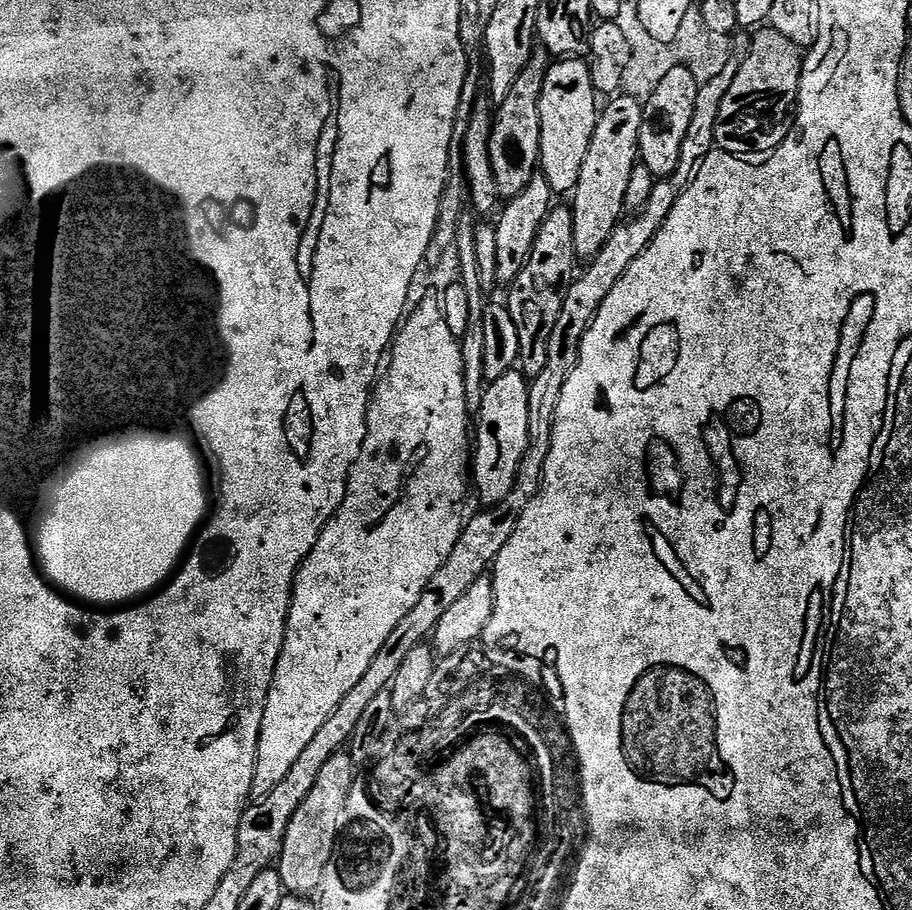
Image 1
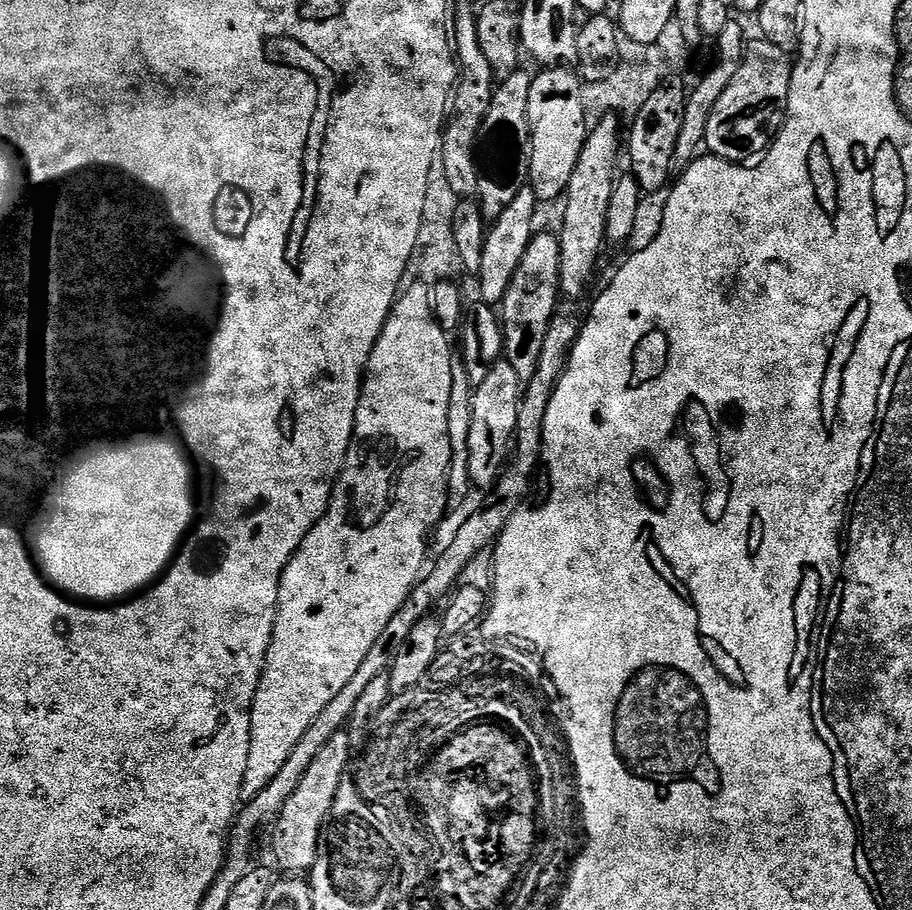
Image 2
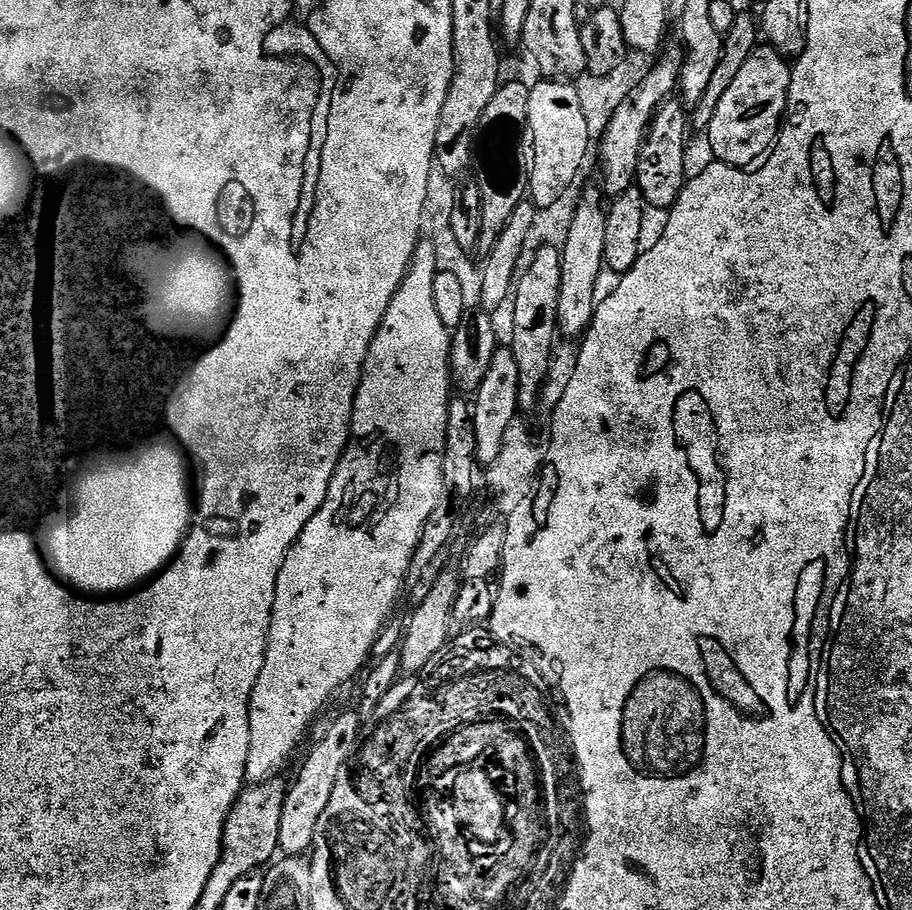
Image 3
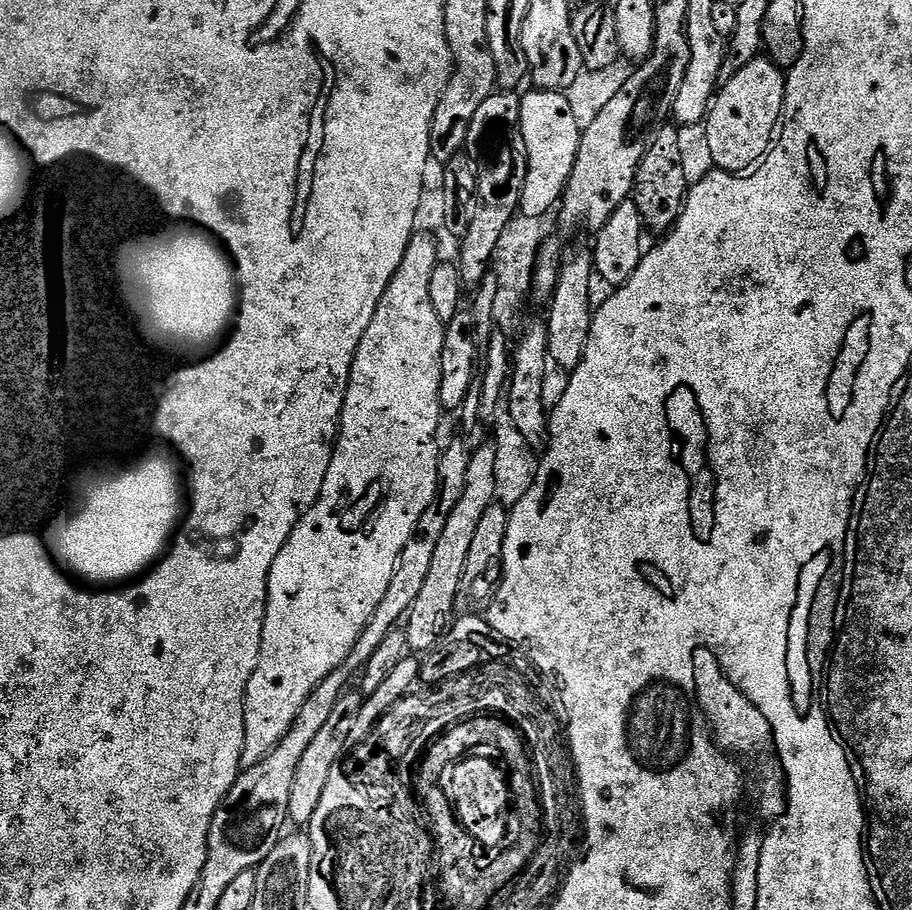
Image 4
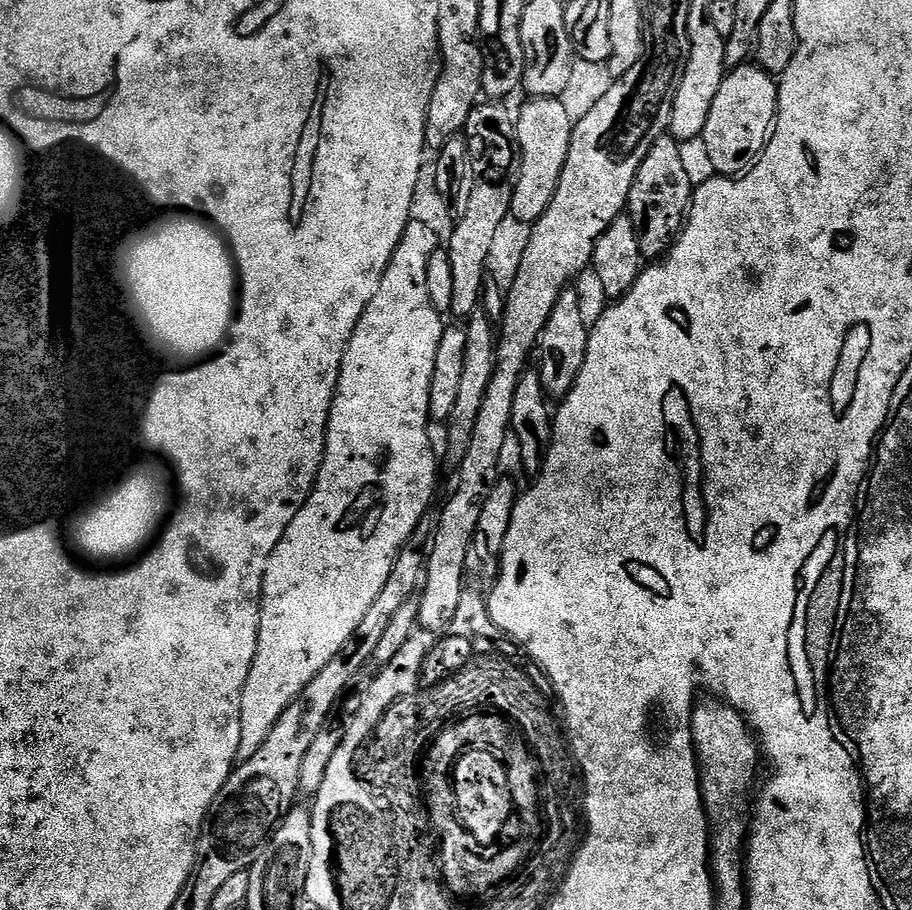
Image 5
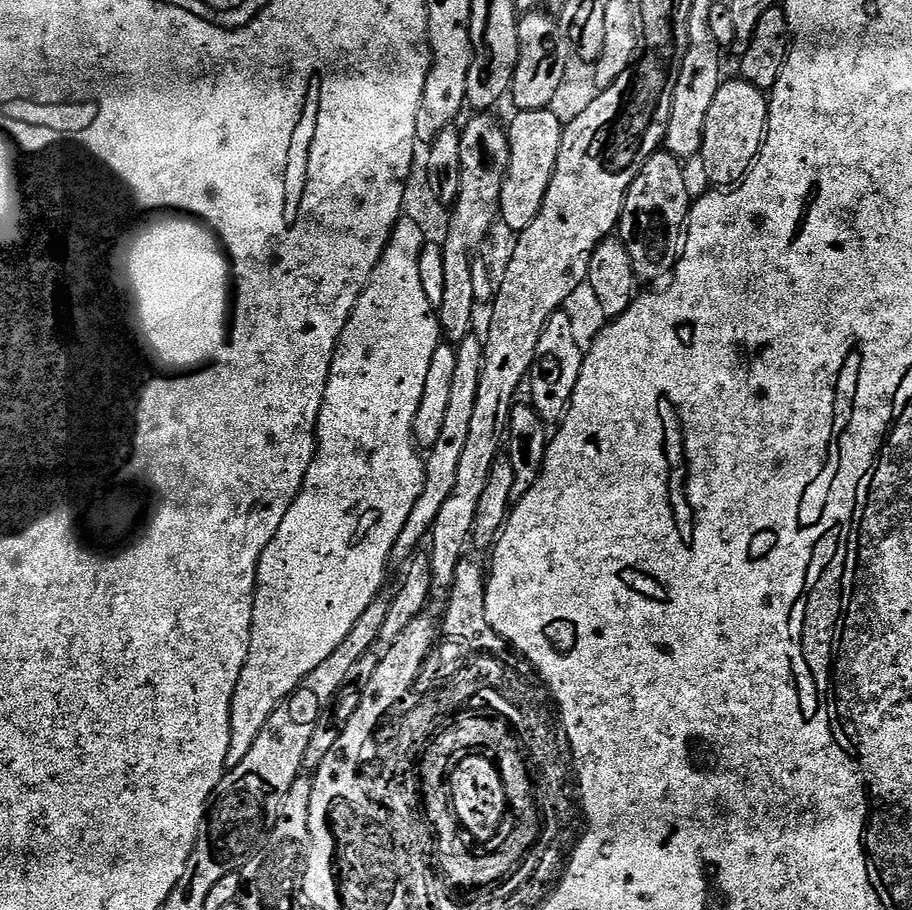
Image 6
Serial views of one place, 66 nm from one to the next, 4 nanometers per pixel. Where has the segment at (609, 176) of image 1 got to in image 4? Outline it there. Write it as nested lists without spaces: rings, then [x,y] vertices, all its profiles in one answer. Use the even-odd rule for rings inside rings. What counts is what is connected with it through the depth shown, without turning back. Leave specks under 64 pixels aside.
[[[586,247],[563,257],[559,265],[560,277],[556,289],[552,291],[552,298],[547,305],[548,316],[548,359],[565,370],[577,368],[584,357],[586,342],[590,334],[590,326],[594,315],[592,304],[592,280],[594,281],[594,265],[591,251]],[[565,259],[565,260],[564,260]]]

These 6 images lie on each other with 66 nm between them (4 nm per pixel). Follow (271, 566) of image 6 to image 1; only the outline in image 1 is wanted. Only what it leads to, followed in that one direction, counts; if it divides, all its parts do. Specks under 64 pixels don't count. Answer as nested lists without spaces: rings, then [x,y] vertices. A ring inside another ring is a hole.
[[[439,314],[420,315],[409,315],[401,323],[390,345],[386,367],[375,385],[368,405],[366,438],[362,442],[360,456],[348,475],[348,492],[342,498],[342,506],[338,506],[338,510],[332,516],[332,521],[322,530],[314,550],[310,550],[310,554],[296,571],[296,581],[292,583],[292,603],[288,605],[284,645],[280,651],[278,666],[274,670],[272,689],[266,698],[266,710],[262,714],[262,730],[258,738],[258,754],[252,783],[253,801],[266,799],[270,790],[274,790],[274,786],[278,786],[278,782],[282,782],[282,778],[290,774],[290,766],[298,762],[302,750],[306,750],[314,734],[318,734],[318,729],[325,724],[326,718],[330,718],[330,714],[338,710],[342,698],[346,698],[346,694],[350,694],[350,690],[354,690],[355,684],[362,679],[362,674],[370,670],[370,662],[374,662],[374,654],[382,650],[386,638],[390,638],[390,633],[394,631],[394,626],[398,626],[398,622],[402,622],[402,618],[406,618],[406,614],[410,614],[410,610],[418,606],[418,598],[422,598],[430,578],[434,578],[442,562],[450,558],[450,550],[454,550],[460,537],[462,527],[460,503],[464,500],[464,479],[466,482],[470,476],[470,426],[468,430],[468,388],[464,385],[464,356],[460,353],[461,341],[452,336],[450,329],[446,327],[446,318],[442,318]]]

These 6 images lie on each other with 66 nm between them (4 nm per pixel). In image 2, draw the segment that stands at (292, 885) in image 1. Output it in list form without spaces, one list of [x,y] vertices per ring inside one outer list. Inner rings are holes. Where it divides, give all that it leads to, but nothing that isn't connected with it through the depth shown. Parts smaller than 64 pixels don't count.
[[[347,731],[334,734],[334,738],[322,748],[318,758],[314,758],[310,770],[306,770],[306,778],[302,778],[302,783],[290,798],[290,802],[286,802],[278,821],[280,833],[276,836],[276,860],[288,871],[285,873],[308,874],[316,865],[316,860],[320,857],[322,837],[326,832],[324,823],[327,820],[329,823],[333,815],[338,790],[353,760],[354,749]]]

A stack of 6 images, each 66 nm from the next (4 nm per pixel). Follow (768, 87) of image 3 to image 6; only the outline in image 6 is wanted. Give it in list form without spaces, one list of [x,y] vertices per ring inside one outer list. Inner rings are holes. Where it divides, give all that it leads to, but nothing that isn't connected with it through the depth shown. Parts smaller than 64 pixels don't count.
[[[743,78],[725,79],[720,85],[718,94],[714,94],[714,102],[710,106],[710,114],[706,114],[706,130],[700,147],[700,158],[706,164],[709,182],[712,186],[735,186],[748,175],[756,155],[764,144],[764,134],[768,130],[769,97],[765,89],[756,88],[750,81]]]

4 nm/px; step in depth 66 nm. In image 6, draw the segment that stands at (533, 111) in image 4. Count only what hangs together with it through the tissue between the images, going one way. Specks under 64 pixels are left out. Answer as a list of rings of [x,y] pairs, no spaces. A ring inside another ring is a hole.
[[[548,108],[529,112],[517,111],[515,115],[512,125],[509,123],[506,128],[510,158],[506,161],[499,219],[519,234],[526,230],[526,226],[530,226],[530,222],[534,222],[534,218],[538,218],[538,210],[542,210],[542,202],[546,198],[546,190],[558,162],[564,125],[558,118],[554,118]]]

